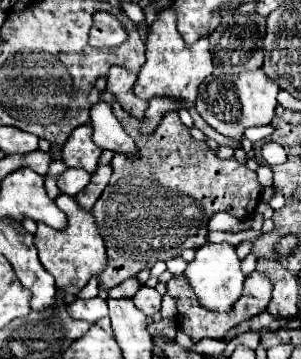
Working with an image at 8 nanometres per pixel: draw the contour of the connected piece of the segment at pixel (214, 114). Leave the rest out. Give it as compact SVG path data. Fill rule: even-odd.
M264 69L244 71L244 73L232 75L232 77L210 75L198 89L196 111L218 133L240 139L242 131L246 127L260 127L260 125L268 125L272 121L274 109L278 105L276 103L278 91L280 91L280 87L264 73Z

